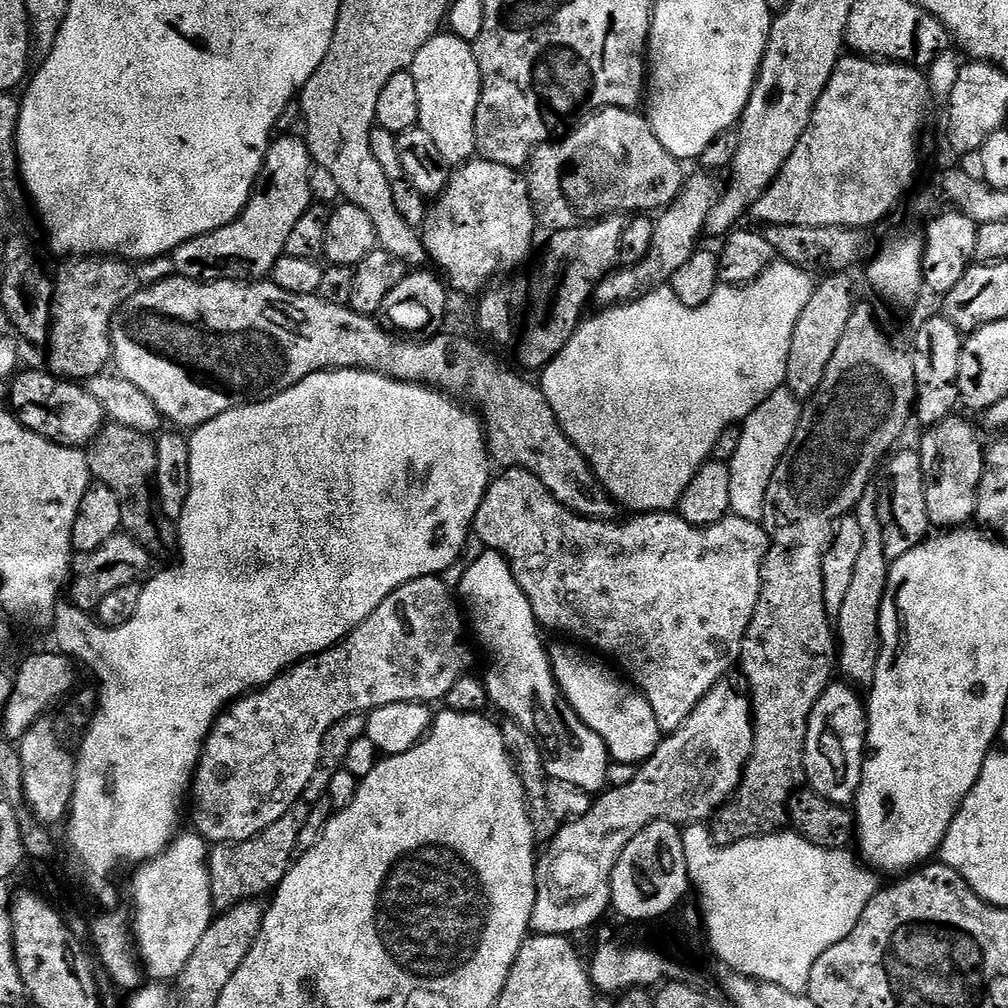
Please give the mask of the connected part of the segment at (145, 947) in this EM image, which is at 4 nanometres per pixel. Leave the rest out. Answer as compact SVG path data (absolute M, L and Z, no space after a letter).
M177 835L168 849L158 854L153 860L139 865L132 876L132 916L130 915L130 932L134 937L134 952L152 982L175 981L182 974L186 962L190 962L190 954L202 942L202 934L212 925L214 905L212 887L206 863L206 844L199 835Z

